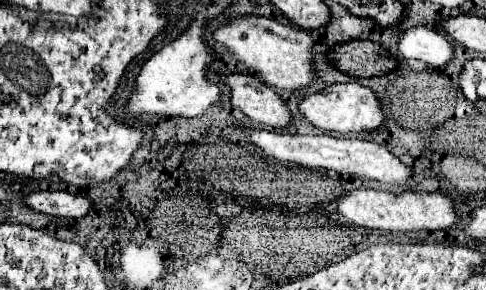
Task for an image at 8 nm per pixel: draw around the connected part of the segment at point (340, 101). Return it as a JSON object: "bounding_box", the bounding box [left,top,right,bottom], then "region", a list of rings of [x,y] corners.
{"bounding_box":[298,83,384,133],"region":[[[334,83],[326,87],[324,91],[316,91],[300,99],[298,103],[300,115],[306,119],[306,123],[324,129],[324,131],[336,131],[336,133],[354,133],[354,131],[374,131],[382,127],[384,115],[380,111],[380,105],[374,97],[374,93],[368,87],[362,87],[358,83]]]}

